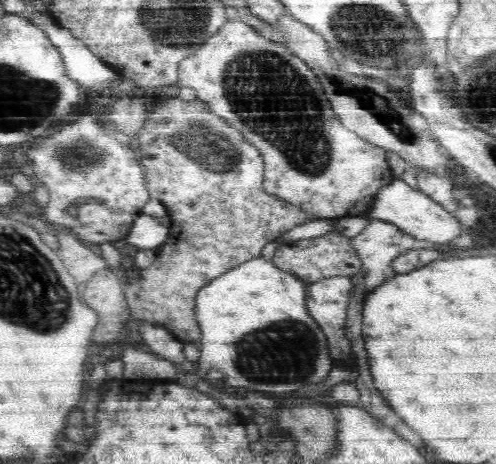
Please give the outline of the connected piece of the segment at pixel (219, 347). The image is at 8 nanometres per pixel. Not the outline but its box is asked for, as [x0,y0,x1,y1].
[193,254,334,392]

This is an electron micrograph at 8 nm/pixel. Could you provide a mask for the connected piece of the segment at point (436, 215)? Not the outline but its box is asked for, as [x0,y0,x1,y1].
[370,179,464,244]

